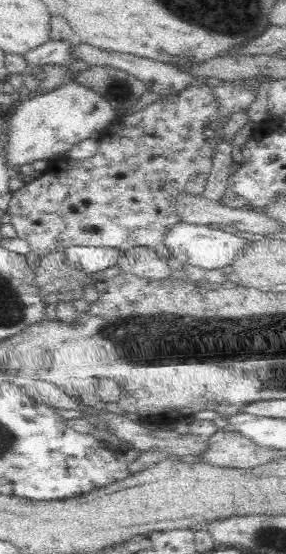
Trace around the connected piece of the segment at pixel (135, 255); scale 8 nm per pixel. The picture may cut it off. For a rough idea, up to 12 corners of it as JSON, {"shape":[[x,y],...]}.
{"shape":[[152,247],[120,250],[116,265],[140,278],[173,274]]}

